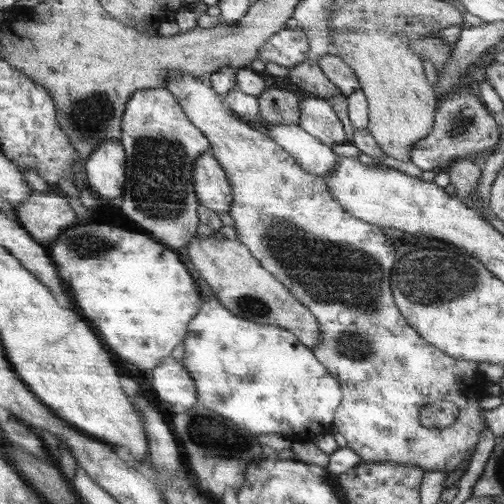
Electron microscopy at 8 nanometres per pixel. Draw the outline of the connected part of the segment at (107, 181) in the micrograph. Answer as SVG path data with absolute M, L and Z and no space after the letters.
M103 140L84 164L91 189L106 202L122 196L126 177L125 151L119 140Z

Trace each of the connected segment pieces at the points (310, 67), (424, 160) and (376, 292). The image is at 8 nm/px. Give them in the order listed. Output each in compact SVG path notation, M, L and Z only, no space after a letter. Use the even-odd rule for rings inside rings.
M308 58L290 68L290 81L297 84L303 95L312 95L320 99L330 100L338 95L340 90L334 86L322 72L315 59Z
M466 83L456 91L444 95L436 112L435 130L418 142L411 151L410 161L422 171L433 170L438 174L446 171L452 162L466 158L473 159L476 154L482 154L502 142L496 116L488 112L477 91Z
M188 72L170 77L172 80L162 87L176 97L187 118L207 136L211 142L210 154L226 171L233 193L228 213L234 219L238 240L318 319L322 343L318 344L320 350L316 350L316 358L320 358L320 362L340 378L340 386L344 386L344 406L340 406L340 414L335 416L336 428L346 438L346 446L358 453L364 463L414 464L425 472L448 475L460 470L464 460L474 454L476 444L480 442L480 432L486 428L480 400L489 396L486 392L489 380L480 374L480 384L476 384L477 362L444 354L423 336L420 338L415 327L406 324L394 304L394 290L390 286L396 254L388 238L374 223L366 224L348 214L343 204L331 194L325 178L309 174L274 139L260 130L252 130L243 119L226 110L214 87L206 86L198 76ZM434 400L448 400L459 408L454 424L442 428L442 432L438 428L424 428L418 422L418 410Z

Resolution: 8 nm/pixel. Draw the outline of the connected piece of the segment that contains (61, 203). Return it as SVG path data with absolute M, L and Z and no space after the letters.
M33 191L30 198L14 208L19 224L42 246L56 242L66 228L78 222L66 196L62 198L54 192Z

